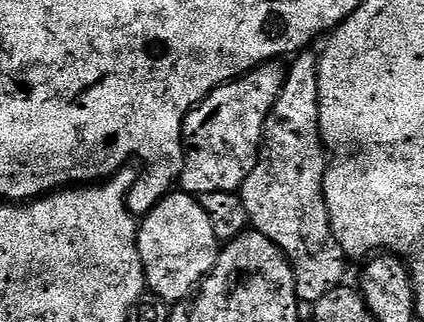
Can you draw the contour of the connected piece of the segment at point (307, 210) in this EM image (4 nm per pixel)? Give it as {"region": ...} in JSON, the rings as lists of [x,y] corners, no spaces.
{"region":[[[304,50],[290,61],[289,69],[287,71],[287,81],[273,110],[267,116],[267,129],[263,132],[263,146],[259,149],[259,161],[257,166],[253,166],[253,174],[249,174],[249,178],[245,178],[241,189],[241,195],[245,202],[245,210],[249,210],[249,218],[251,219],[250,227],[254,231],[265,234],[265,238],[273,241],[283,253],[287,256],[287,261],[291,264],[291,269],[295,275],[295,289],[299,295],[300,301],[304,305],[314,306],[321,298],[325,298],[325,294],[329,294],[329,290],[340,287],[344,283],[343,275],[347,272],[347,264],[349,265],[348,257],[344,256],[343,248],[337,242],[337,238],[331,229],[329,222],[329,210],[325,202],[325,194],[323,193],[323,176],[327,172],[329,157],[325,151],[323,143],[323,136],[319,132],[319,91],[317,90],[317,82],[319,81],[319,58],[318,55],[311,50]]]}

